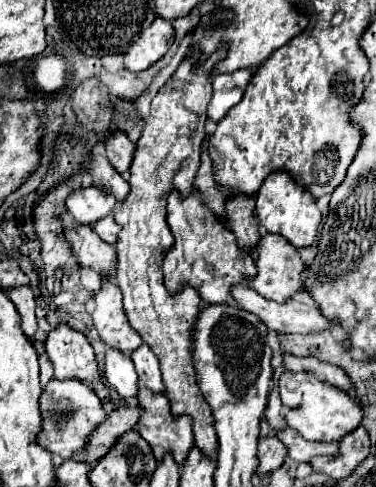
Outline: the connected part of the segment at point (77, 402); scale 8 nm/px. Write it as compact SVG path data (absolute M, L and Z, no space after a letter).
M51 379L43 387L43 405L47 407L47 403L57 405L59 413L55 413L53 409L47 409L47 417L43 421L43 429L37 435L37 441L47 451L57 453L61 459L69 459L75 451L79 451L79 447L83 447L87 439L87 431L91 431L95 423L101 423L105 419L105 411L101 407L99 397L93 393L93 389L89 389L79 379L65 379L65 381Z

